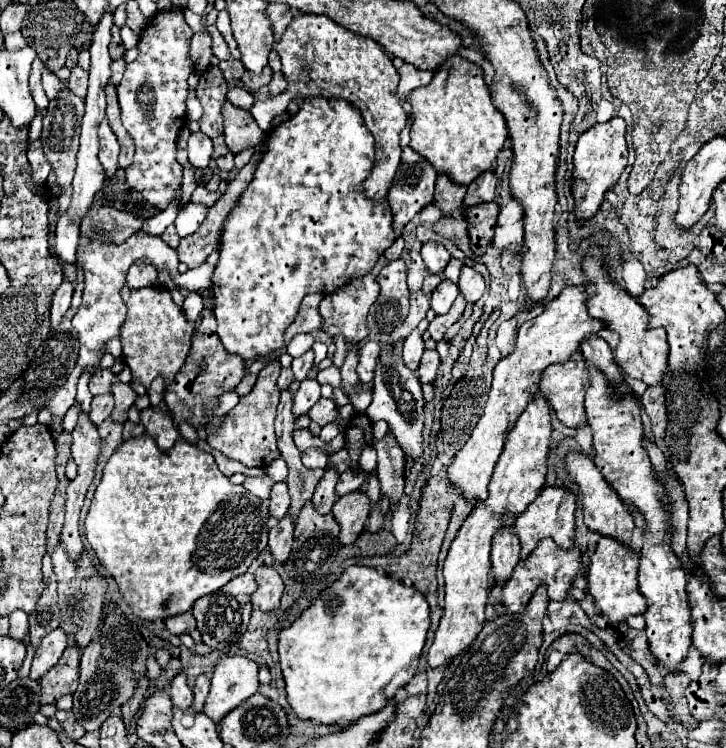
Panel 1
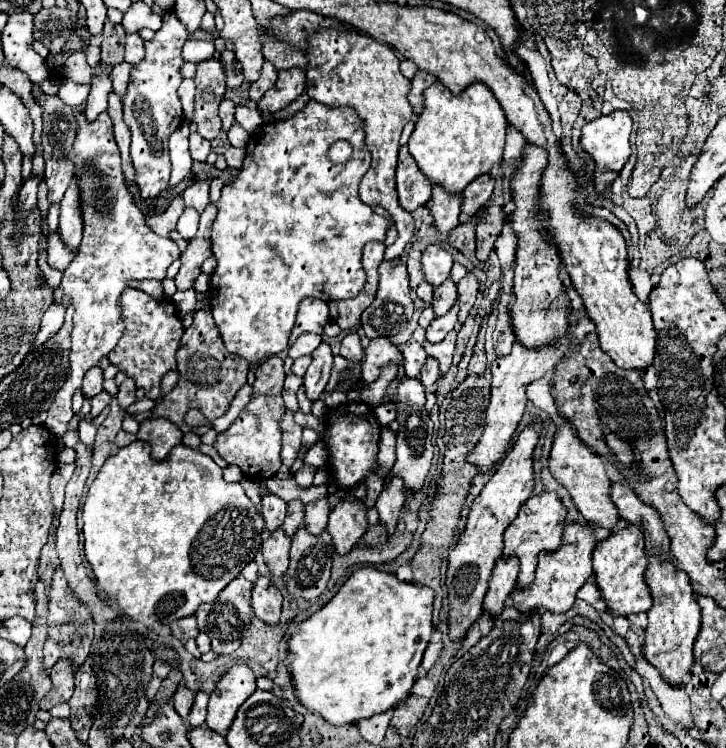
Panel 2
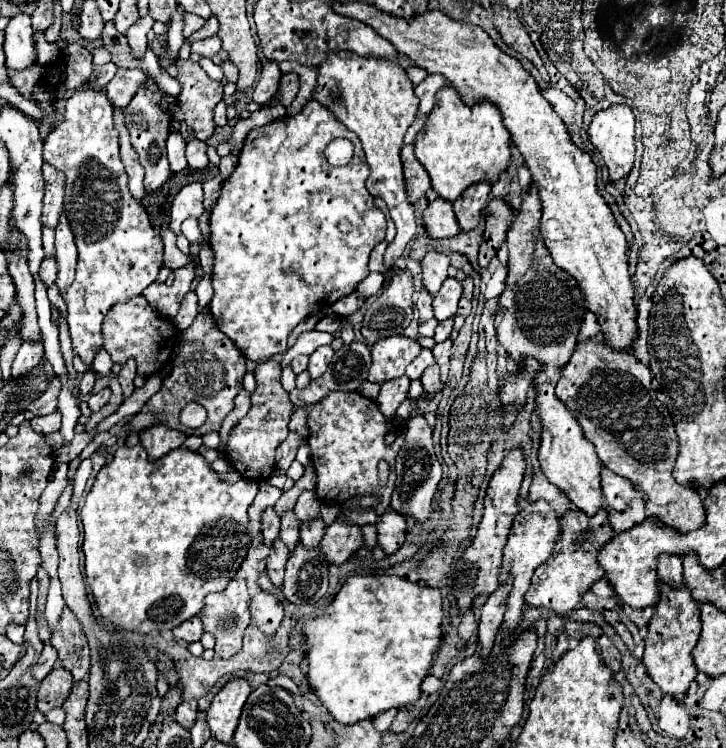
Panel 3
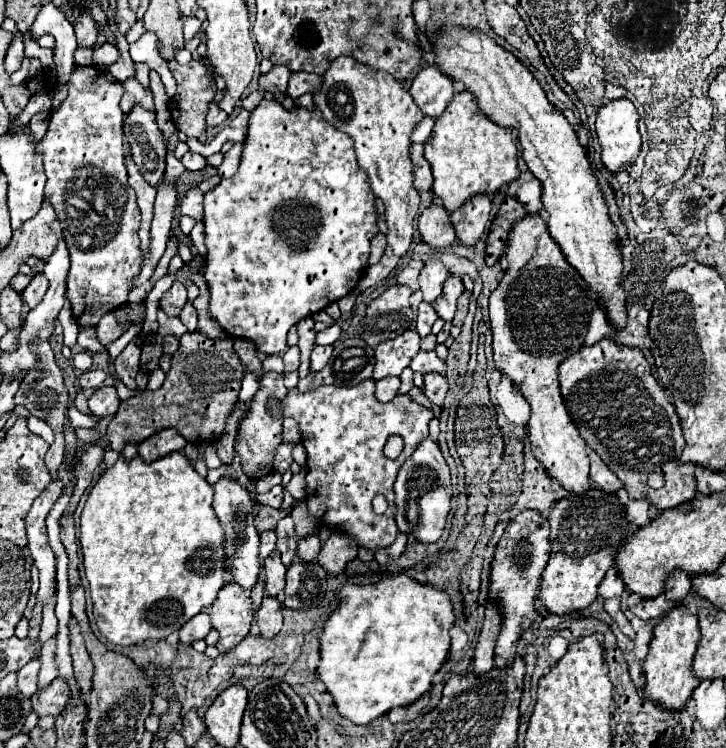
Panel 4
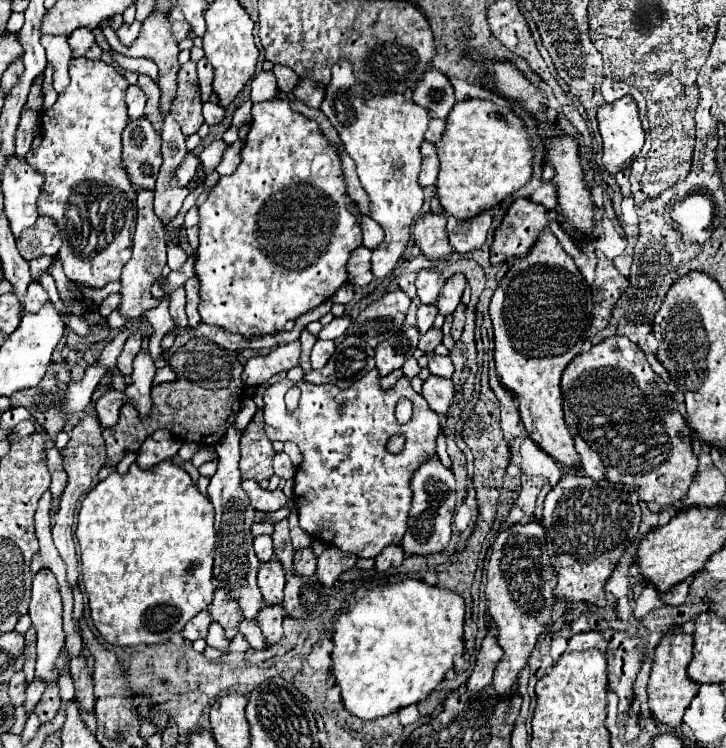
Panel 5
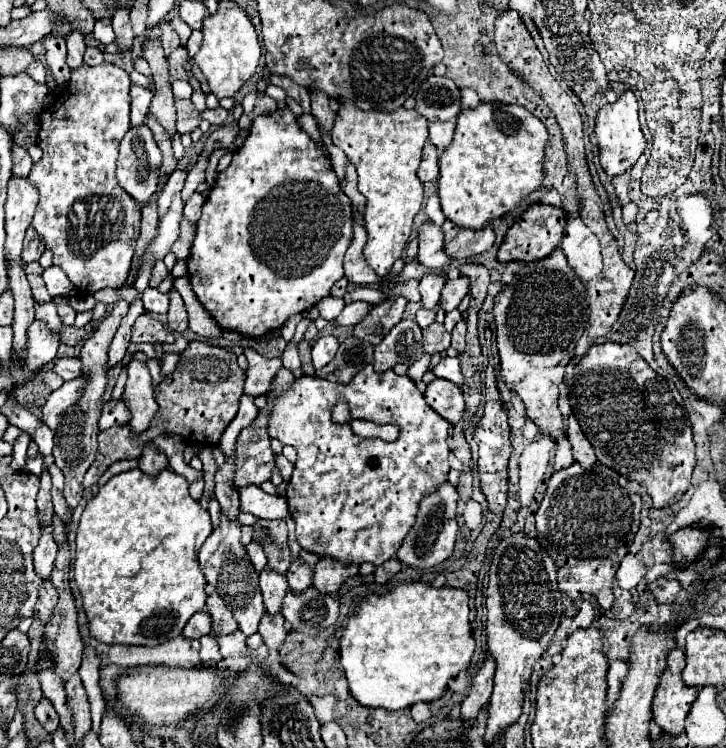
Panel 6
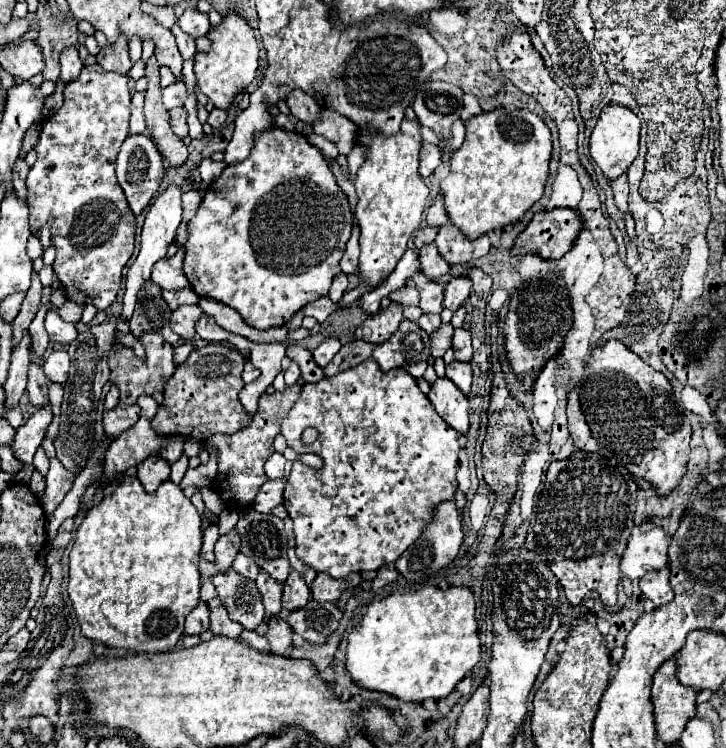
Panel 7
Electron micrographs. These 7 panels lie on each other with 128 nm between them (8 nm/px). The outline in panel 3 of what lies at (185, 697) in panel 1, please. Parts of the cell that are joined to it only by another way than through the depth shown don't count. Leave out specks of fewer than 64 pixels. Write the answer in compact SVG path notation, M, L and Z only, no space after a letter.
M184 700L178 708L176 708L176 720L180 726L184 726L186 730L192 728L194 720L196 720L196 712L198 712L198 704L196 700Z

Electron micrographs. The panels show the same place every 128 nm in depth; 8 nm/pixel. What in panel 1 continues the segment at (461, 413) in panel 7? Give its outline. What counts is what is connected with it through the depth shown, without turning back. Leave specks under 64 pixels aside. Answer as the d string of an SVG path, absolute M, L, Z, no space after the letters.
M426 350L424 356L422 356L422 362L420 362L420 366L418 366L418 372L416 372L416 374L418 374L418 380L420 380L422 384L432 382L434 376L436 376L438 366L440 366L438 352L436 352L436 350Z

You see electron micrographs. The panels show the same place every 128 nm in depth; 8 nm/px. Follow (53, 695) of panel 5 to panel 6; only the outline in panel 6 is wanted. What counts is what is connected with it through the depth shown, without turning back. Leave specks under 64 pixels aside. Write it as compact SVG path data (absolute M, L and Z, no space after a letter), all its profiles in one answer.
M42 696L42 700L34 708L34 716L44 726L46 732L54 732L58 728L58 716L56 716L56 710L48 698Z

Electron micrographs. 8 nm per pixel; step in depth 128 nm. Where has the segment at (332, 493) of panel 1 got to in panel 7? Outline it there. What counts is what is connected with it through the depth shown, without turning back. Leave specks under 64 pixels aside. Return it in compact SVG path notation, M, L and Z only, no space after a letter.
M290 572L290 576L284 582L284 596L282 596L282 606L290 612L296 608L302 608L310 600L310 588L304 582L304 578L298 572Z

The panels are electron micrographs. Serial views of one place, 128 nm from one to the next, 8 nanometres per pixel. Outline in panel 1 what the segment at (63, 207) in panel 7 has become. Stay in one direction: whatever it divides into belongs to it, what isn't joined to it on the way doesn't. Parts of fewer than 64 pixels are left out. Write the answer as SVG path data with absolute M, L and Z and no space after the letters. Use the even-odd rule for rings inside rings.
M106 118L100 124L98 138L100 138L100 162L102 162L104 170L106 170L106 176L110 178L110 176L114 176L114 172L118 168L118 152L120 152L120 146L118 146L116 134L110 130ZM98 234L96 240L80 238L76 264L84 272L84 294L82 294L80 308L74 314L74 318L72 318L72 326L74 326L74 330L78 330L78 338L80 338L78 364L82 368L96 368L98 362L100 362L100 358L102 358L102 344L108 342L110 338L118 338L120 336L120 328L122 328L124 318L126 318L126 304L120 298L120 288L126 282L128 268L136 260L140 260L140 258L146 258L156 268L166 266L168 272L172 274L172 278L176 280L176 284L182 286L182 288L188 288L188 290L204 290L204 288L210 288L210 280L212 280L214 268L210 264L202 264L202 266L198 266L196 272L186 272L186 274L180 276L180 272L178 272L178 264L180 262L178 262L176 250L172 250L158 236L132 234L120 246L108 242L102 234Z

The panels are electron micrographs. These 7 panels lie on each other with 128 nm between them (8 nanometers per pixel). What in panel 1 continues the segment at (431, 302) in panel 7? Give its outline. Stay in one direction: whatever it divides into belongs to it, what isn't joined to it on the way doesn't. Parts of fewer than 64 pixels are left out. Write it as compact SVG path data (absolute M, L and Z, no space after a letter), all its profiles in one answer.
M426 242L426 244L422 244L420 254L422 254L424 262L426 262L428 272L432 272L432 274L434 272L444 272L448 260L452 258L450 252L442 244L438 244L438 242Z

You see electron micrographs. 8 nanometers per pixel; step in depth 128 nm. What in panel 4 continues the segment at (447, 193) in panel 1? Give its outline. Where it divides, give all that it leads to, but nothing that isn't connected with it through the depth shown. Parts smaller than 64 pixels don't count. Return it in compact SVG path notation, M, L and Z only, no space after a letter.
M432 204L428 206L418 220L420 236L426 244L436 248L448 248L456 240L456 232L450 220L450 212L444 206Z

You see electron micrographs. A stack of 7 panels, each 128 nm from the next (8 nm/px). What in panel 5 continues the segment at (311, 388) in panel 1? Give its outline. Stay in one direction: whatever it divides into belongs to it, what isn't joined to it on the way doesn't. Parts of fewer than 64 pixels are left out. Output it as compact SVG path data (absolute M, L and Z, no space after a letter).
M318 340L312 348L312 368L322 368L334 352L334 342Z

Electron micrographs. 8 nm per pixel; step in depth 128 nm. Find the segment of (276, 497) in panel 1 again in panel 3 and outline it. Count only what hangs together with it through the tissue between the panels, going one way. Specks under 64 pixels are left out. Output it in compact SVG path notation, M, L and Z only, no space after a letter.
M266 508L262 512L262 534L264 534L264 544L272 546L272 540L278 538L280 532L280 516L274 512L274 508Z

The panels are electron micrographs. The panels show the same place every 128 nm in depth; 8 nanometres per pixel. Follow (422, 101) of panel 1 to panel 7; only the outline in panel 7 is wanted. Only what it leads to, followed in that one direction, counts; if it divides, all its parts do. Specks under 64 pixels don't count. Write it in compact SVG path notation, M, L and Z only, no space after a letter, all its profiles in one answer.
M492 110L464 122L466 140L450 158L450 172L440 182L444 208L470 240L506 224L516 222L544 194L552 152L550 128L530 110L516 110L514 116Z

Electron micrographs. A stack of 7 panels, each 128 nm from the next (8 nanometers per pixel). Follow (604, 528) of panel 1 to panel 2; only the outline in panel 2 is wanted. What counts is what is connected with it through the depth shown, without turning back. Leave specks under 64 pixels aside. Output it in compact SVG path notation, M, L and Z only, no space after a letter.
M568 422L560 426L556 432L548 466L550 466L552 476L570 492L576 508L580 510L586 522L600 524L606 530L612 530L616 526L616 522L620 520L620 512L610 498L610 480L606 474L604 460L598 454L592 454L590 448L580 442L580 438L574 434Z

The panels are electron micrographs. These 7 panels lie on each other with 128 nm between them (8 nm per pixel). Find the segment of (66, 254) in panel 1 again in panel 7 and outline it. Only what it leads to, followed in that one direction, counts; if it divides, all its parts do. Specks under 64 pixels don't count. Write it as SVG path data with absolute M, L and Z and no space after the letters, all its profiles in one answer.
M48 310L44 325L52 342L68 344L76 339L76 326L64 322L56 310Z

